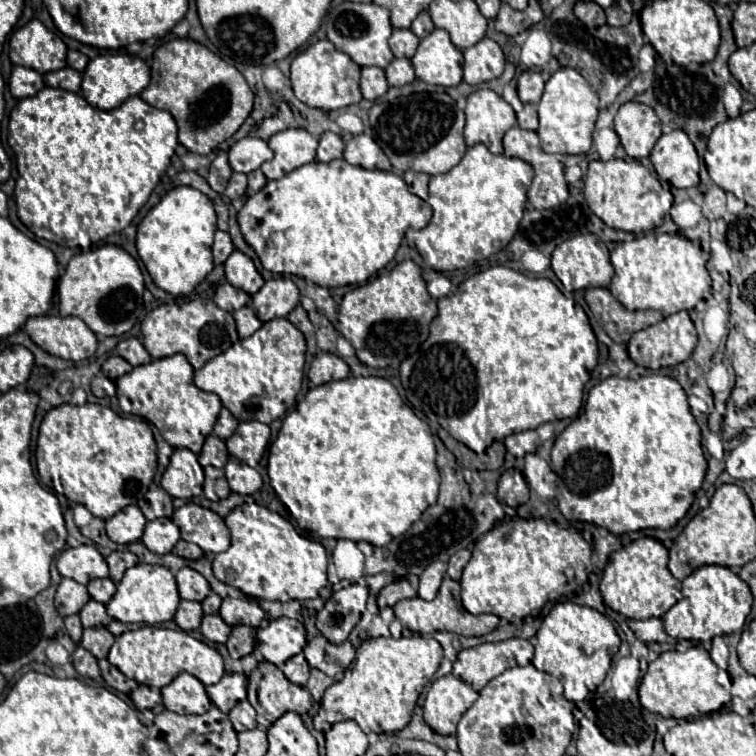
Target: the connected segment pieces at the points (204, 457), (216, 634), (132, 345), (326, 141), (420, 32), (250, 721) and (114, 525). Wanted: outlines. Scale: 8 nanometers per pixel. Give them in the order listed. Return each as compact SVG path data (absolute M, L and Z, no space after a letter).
M209 435L205 439L205 445L199 453L199 463L203 467L207 465L213 465L213 467L223 467L229 459L229 453L227 453L227 447L225 447L225 441L219 439L217 435Z
M205 615L201 623L201 633L211 643L227 643L231 627L219 615Z
M127 337L127 339L119 341L115 351L119 357L125 357L125 361L129 361L133 367L145 365L151 361L151 355L147 353L147 349L143 347L143 343L137 337Z
M323 133L319 137L319 147L317 147L317 159L323 161L323 163L329 163L333 159L341 159L343 157L343 149L345 149L345 143L343 139L337 135L337 133Z
M423 11L423 13L419 13L419 17L413 21L413 25L411 25L411 31L417 35L417 37L427 37L431 31L435 29L435 25L433 25L433 21L431 21L431 17L429 17L429 13L427 11Z
M249 701L237 703L237 705L231 709L229 719L231 719L235 731L247 731L247 729L255 729L255 727L257 727L257 721L255 721L255 709L251 707Z
M129 505L125 509L121 509L117 515L113 515L111 519L107 519L107 537L115 543L135 543L141 539L143 529L145 529L147 519L143 517L141 509L137 505Z

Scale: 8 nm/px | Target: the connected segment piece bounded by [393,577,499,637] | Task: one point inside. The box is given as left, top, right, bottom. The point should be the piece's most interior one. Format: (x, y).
(445, 613)

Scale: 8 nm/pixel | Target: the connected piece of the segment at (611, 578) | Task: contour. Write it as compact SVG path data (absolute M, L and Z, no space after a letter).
M641 537L627 547L611 553L601 579L603 601L617 613L629 619L651 619L663 617L683 595L681 581L675 579L667 569L669 553L661 541L653 537Z

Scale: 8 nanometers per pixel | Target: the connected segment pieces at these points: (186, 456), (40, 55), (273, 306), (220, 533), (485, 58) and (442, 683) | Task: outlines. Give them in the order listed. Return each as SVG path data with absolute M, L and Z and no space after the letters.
M175 449L171 455L171 463L163 473L161 487L171 497L191 499L199 495L201 483L195 475L195 469L201 469L201 465L197 463L197 455L189 449Z
M37 19L11 35L9 55L15 65L23 65L39 73L57 71L67 65L67 45Z
M287 277L269 279L251 297L251 307L261 321L287 317L299 303L299 289Z
M187 503L173 513L173 521L181 529L181 539L199 545L205 553L221 553L229 549L229 529L217 513L195 503Z
M483 37L473 47L463 49L463 57L463 81L469 85L491 81L505 69L505 55L489 37Z
M449 673L431 685L423 705L423 717L435 733L455 735L461 715L477 701L477 697L477 691Z

